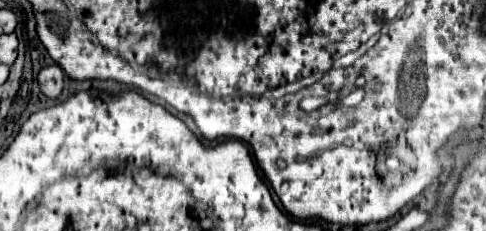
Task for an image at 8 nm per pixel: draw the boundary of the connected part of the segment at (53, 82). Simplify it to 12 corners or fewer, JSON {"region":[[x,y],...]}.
{"region":[[58,65],[38,73],[40,91],[56,99],[64,89],[64,71]]}

